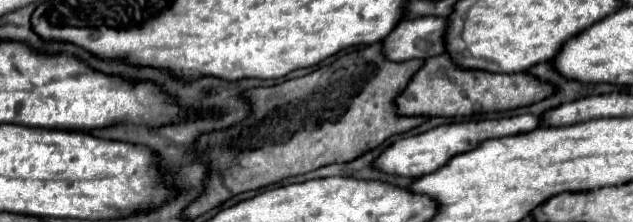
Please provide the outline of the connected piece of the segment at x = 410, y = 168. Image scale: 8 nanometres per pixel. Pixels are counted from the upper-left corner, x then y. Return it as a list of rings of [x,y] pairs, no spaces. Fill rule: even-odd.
[[[518,115],[510,119],[490,119],[490,121],[462,121],[462,123],[450,123],[450,125],[440,125],[434,127],[426,133],[404,137],[394,141],[388,149],[384,149],[376,161],[374,169],[388,173],[388,175],[400,175],[400,177],[420,177],[426,173],[436,171],[438,167],[444,165],[450,157],[474,149],[478,143],[486,139],[496,139],[496,137],[508,137],[508,135],[518,135],[518,133],[528,133],[536,129],[540,119],[536,115]]]

